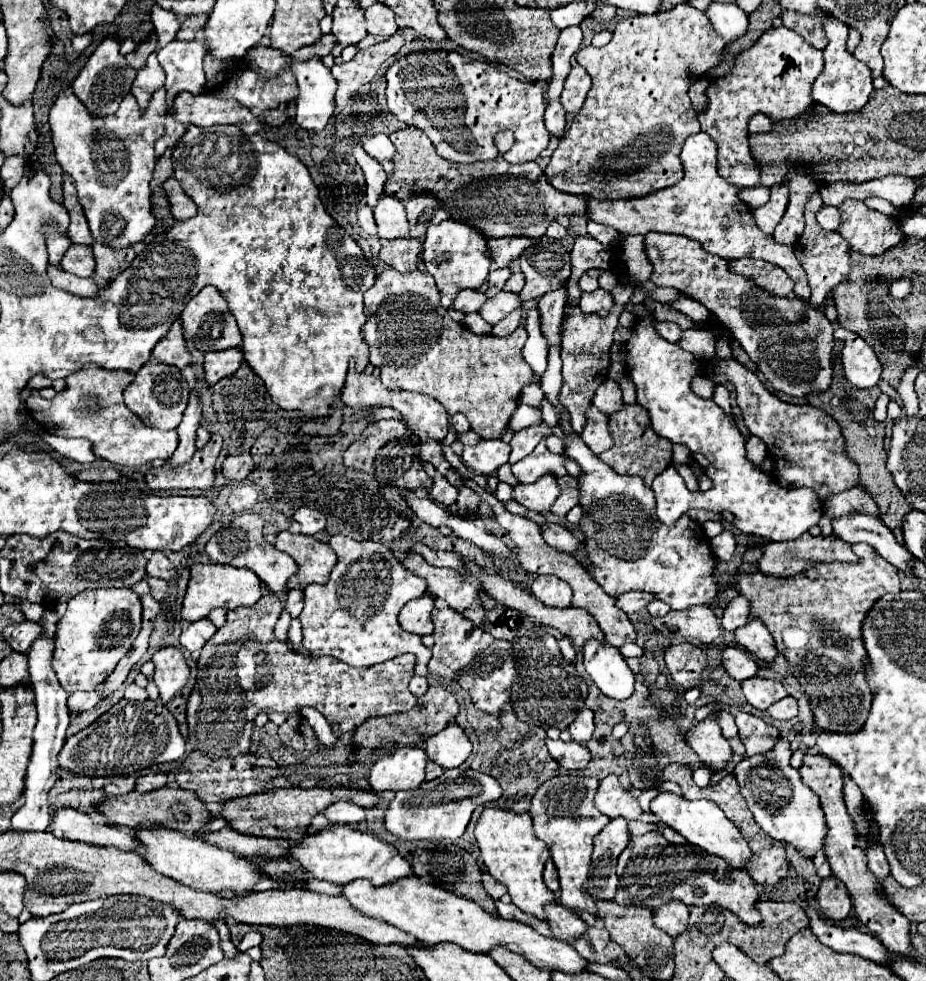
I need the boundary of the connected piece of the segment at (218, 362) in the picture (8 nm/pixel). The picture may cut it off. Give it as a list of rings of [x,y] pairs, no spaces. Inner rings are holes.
[[[230,347],[224,351],[210,351],[204,355],[204,369],[208,385],[214,385],[222,377],[232,375],[242,363],[242,351],[238,347]]]

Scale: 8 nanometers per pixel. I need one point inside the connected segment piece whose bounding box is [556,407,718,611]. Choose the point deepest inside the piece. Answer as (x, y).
(632, 552)

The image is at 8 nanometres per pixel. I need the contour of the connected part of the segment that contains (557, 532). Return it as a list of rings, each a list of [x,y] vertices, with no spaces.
[[[544,523],[544,525],[540,525],[540,529],[542,529],[544,541],[546,541],[548,545],[560,549],[560,551],[574,553],[574,549],[576,549],[578,543],[580,543],[566,527],[562,527],[562,525],[558,525],[558,523]]]

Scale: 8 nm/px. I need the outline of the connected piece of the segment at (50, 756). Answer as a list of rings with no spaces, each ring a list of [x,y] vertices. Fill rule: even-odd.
[[[46,611],[46,619],[40,621],[46,627],[46,635],[42,635],[42,639],[38,639],[38,643],[34,643],[34,647],[28,653],[28,661],[30,661],[30,681],[32,681],[32,689],[34,689],[34,703],[38,709],[38,723],[34,727],[34,751],[30,757],[30,765],[28,765],[28,775],[26,775],[26,789],[24,789],[24,799],[26,803],[12,815],[12,829],[18,833],[32,833],[32,831],[46,831],[46,827],[50,825],[50,817],[48,817],[48,801],[46,795],[50,791],[50,787],[54,785],[56,777],[58,777],[58,763],[56,763],[56,755],[58,749],[62,749],[62,743],[66,741],[66,729],[70,723],[70,713],[66,707],[66,691],[60,687],[54,669],[50,665],[50,655],[54,649],[54,627],[58,623],[58,617],[54,611]]]

